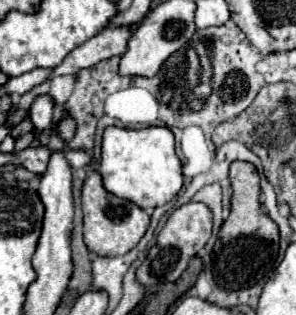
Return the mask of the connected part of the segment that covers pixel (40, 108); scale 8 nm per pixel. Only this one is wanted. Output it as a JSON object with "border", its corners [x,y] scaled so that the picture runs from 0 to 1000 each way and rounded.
{"border":[[[142,302],[128,308],[108,340],[101,340],[101,384],[115,397],[115,410],[149,416],[176,397],[182,378],[182,321],[169,302]]]}

